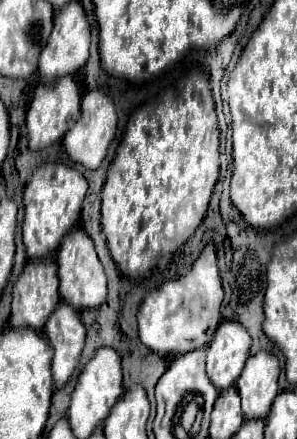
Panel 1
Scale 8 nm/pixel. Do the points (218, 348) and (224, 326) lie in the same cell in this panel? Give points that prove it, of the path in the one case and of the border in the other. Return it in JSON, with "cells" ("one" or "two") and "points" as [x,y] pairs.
{"cells":"one","points":[[219,337]]}

